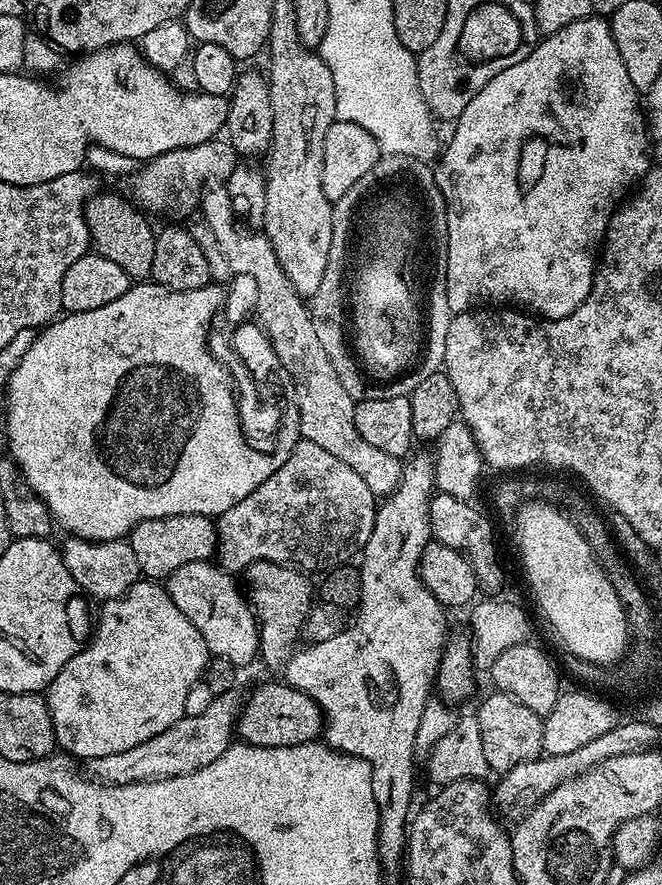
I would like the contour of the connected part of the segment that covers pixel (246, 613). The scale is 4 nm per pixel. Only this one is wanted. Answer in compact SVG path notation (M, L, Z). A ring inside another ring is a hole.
M211 559L186 562L167 577L170 598L202 634L212 656L221 656L230 663L243 666L257 659L260 650L260 626L249 597L240 593L229 569Z

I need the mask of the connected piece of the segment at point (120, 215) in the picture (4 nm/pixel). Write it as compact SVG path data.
M102 192L93 194L84 206L88 239L95 255L110 258L110 262L118 262L118 266L126 270L129 281L151 281L157 229L152 228L151 222L130 201L112 192Z

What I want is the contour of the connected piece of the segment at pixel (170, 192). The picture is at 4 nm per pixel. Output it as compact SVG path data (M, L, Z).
M227 139L208 140L205 144L170 150L147 161L140 180L144 183L144 200L156 211L164 212L167 208L181 208L184 212L197 211L202 200L202 193L209 187L215 176L227 178L238 165L238 157Z

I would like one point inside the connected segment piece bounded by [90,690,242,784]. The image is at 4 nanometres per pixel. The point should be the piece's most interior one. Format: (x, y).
(194, 741)

